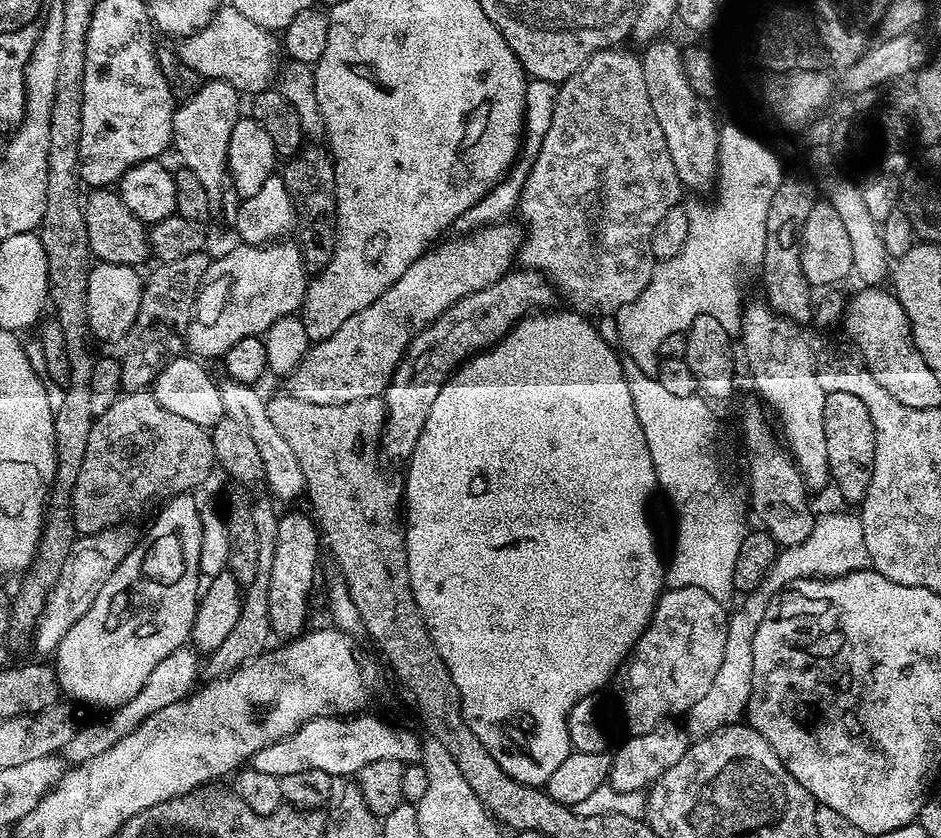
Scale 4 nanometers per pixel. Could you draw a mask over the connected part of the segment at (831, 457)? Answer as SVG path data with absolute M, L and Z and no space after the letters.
M828 393L824 411L826 426L826 458L832 475L831 483L836 484L845 505L858 506L870 490L870 478L874 478L874 446L876 431L870 422L870 410L854 394Z

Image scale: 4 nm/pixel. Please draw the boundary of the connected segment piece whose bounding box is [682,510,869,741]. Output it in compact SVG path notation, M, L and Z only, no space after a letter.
M852 510L844 511L848 512L828 512L825 514L825 516L822 516L822 514L817 515L816 521L814 522L814 528L810 530L810 538L806 538L806 542L802 542L798 546L783 549L783 551L777 555L776 560L772 564L772 568L766 574L764 581L756 587L755 592L747 593L747 595L741 599L744 601L741 602L740 609L738 609L736 613L734 611L731 613L730 619L728 621L728 629L726 630L726 646L722 646L722 666L718 666L718 675L714 677L714 682L710 685L710 690L706 690L706 695L704 695L700 701L694 702L694 706L690 706L690 710L686 713L682 720L684 727L688 730L689 737L691 737L693 741L706 738L710 734L714 734L718 730L722 730L728 724L737 723L737 721L739 721L741 717L747 713L748 699L750 698L750 690L752 689L752 675L754 674L754 634L756 633L756 627L758 627L758 625L762 622L762 618L767 616L768 607L774 603L775 597L779 596L785 588L795 584L798 580L806 580L809 578L827 578L830 576L845 576L845 574L848 572L863 572L869 567L868 551L866 550L866 537L864 537L862 534L862 522L860 521L859 515Z

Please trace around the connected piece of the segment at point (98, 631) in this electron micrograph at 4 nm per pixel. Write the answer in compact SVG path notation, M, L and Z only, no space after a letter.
M195 495L171 497L160 512L160 517L148 528L144 541L137 543L126 558L110 574L106 586L94 598L90 610L70 626L54 653L56 677L60 691L69 701L93 704L96 708L113 710L130 702L153 673L158 662L189 643L196 617L196 605L202 592L200 555L202 554L202 522Z

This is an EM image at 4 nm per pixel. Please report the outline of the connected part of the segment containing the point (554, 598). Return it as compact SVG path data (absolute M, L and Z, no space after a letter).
M575 310L568 312L545 311L543 314L529 314L517 321L511 327L511 331L501 337L490 350L477 352L467 359L442 386L435 399L434 406L430 409L430 416L426 424L422 426L422 434L418 434L418 446L414 446L414 454L411 460L407 461L408 481L405 479L402 484L402 500L406 505L406 527L404 537L406 538L406 554L408 555L408 573L410 574L410 586L414 590L414 598L418 602L418 610L430 630L430 638L434 638L434 646L438 646L438 654L442 654L442 662L446 662L446 670L450 670L450 678L454 678L454 686L458 686L460 695L460 710L464 714L464 720L474 730L478 742L490 750L494 762L523 784L529 784L531 788L538 788L547 785L548 779L566 762L568 755L574 750L568 733L568 715L570 710L579 700L587 696L595 696L601 690L604 683L611 681L620 671L621 664L628 659L632 653L632 647L638 642L638 638L648 629L648 623L656 609L656 603L660 600L661 592L666 588L666 564L660 561L660 552L656 549L656 536L648 525L648 499L652 491L657 491L656 471L654 462L650 458L650 446L646 446L646 434L642 434L642 426L638 422L638 414L634 410L634 398L630 398L630 386L626 386L626 378L622 374L622 366L616 357L617 349L611 348L606 341L600 337L600 332L591 324L587 315Z

